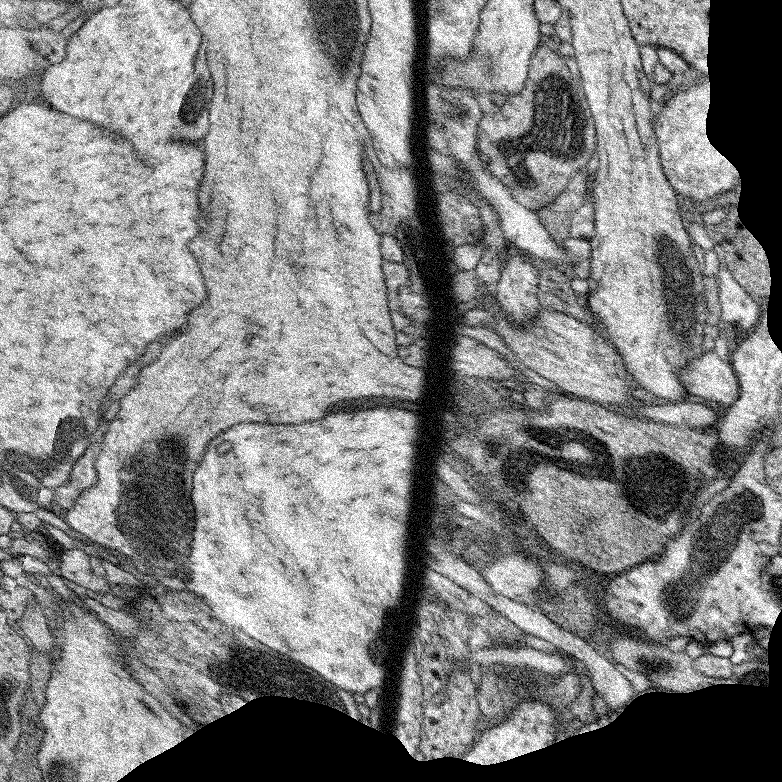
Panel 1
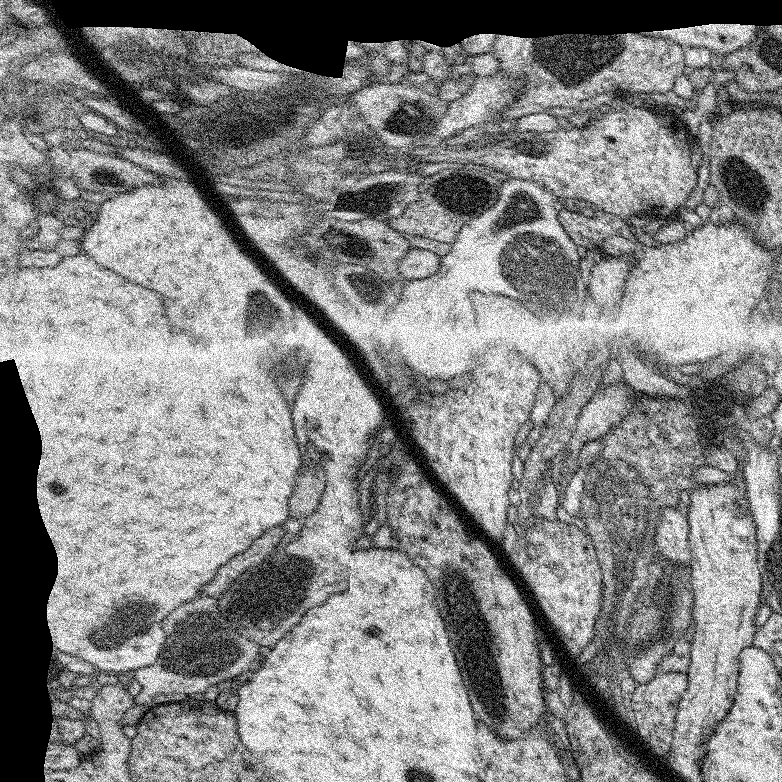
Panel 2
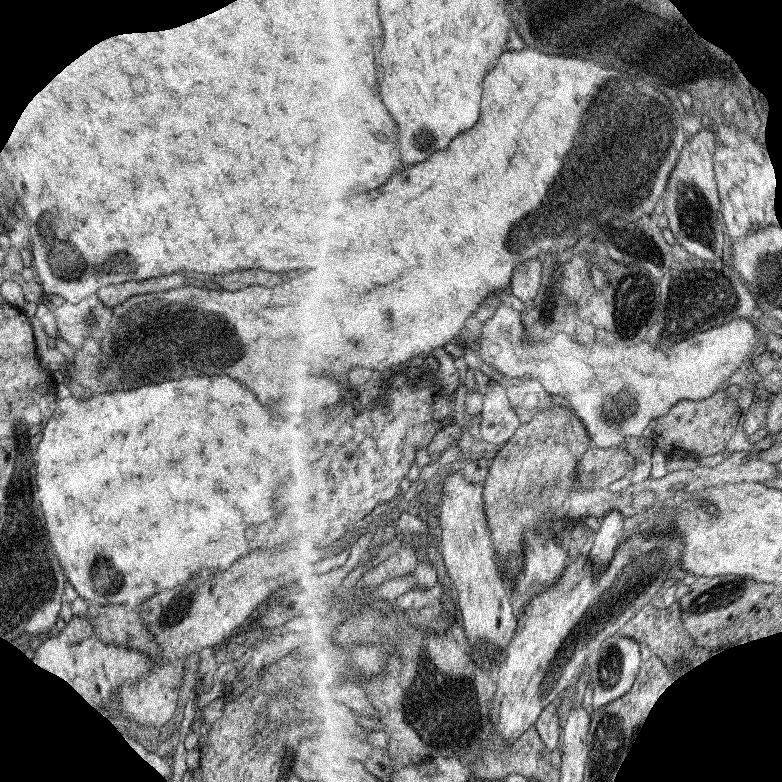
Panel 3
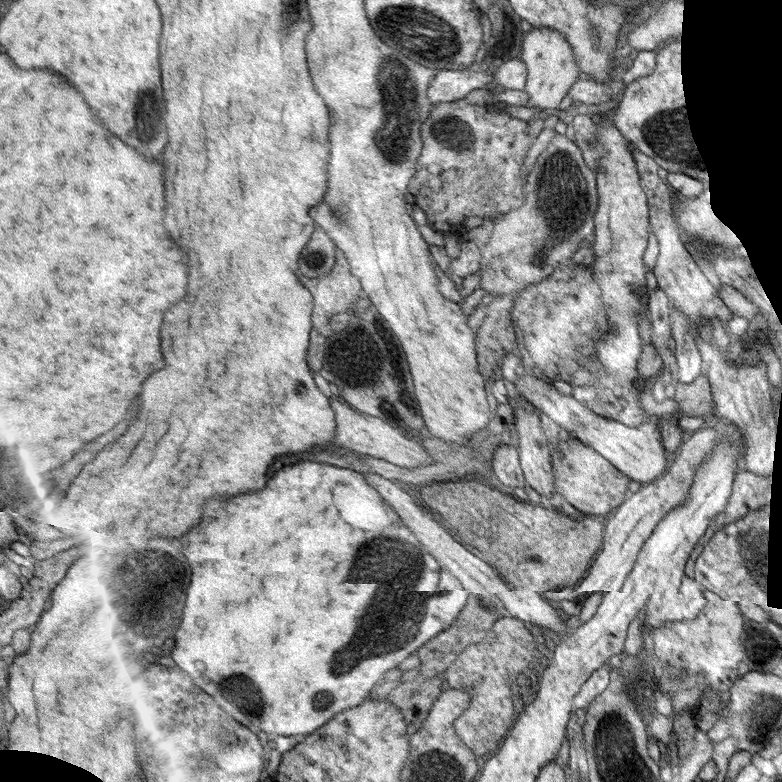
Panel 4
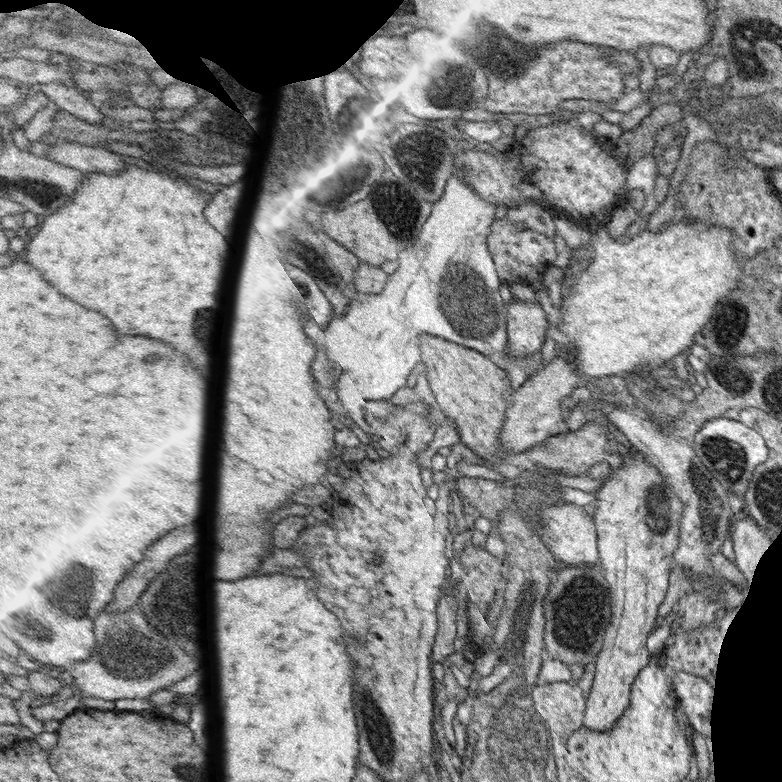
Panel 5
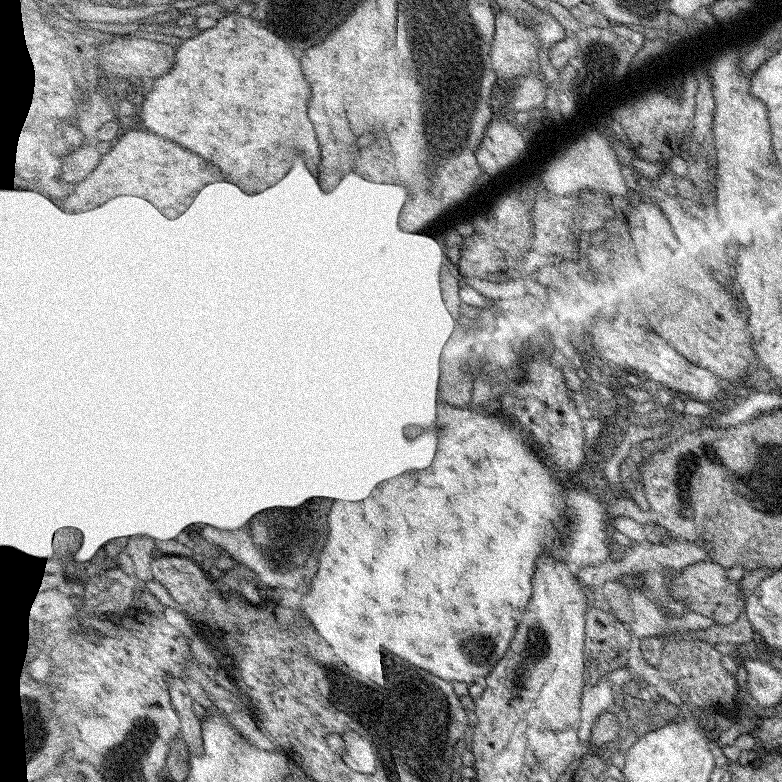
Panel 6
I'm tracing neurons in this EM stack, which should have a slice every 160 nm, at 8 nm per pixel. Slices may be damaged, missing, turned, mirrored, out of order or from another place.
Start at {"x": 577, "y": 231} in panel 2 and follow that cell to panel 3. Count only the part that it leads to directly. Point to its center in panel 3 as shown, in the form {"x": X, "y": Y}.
{"x": 698, "y": 429}

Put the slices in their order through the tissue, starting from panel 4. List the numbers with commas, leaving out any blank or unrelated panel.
4, 1, 6, 3, 5, 2

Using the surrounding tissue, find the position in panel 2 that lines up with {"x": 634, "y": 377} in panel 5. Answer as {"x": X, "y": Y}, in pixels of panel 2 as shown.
{"x": 731, "y": 362}

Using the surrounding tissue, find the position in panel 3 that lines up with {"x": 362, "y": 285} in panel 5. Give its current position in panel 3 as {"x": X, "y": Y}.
{"x": 565, "y": 302}

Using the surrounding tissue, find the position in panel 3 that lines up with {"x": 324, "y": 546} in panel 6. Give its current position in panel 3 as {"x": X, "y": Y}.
{"x": 122, "y": 407}

